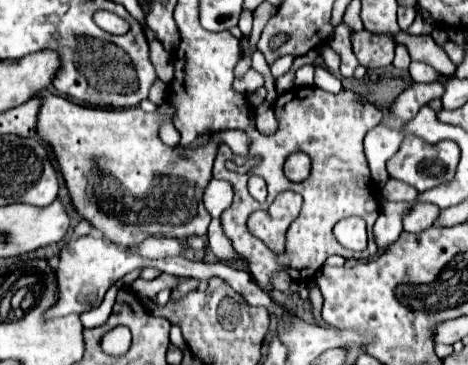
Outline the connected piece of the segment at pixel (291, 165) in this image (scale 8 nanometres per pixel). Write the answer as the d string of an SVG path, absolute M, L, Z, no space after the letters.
M292 153L284 163L284 175L290 181L304 181L310 175L310 157L306 153Z

